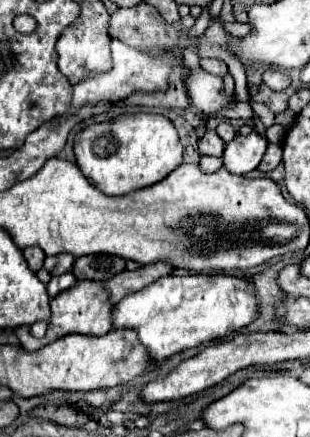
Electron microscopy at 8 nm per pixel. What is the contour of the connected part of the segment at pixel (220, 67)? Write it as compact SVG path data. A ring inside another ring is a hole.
M201 58L200 65L202 65L208 73L212 73L212 75L217 75L222 78L226 75L226 71L228 71L226 63L216 58Z

